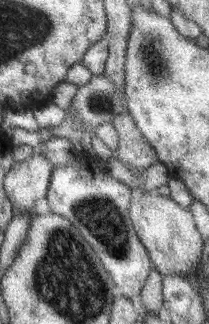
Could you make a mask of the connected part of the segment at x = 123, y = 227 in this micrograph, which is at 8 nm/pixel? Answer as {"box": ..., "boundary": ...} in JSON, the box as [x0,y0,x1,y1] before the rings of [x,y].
{"box":[47,155,154,299],"boundary":[[[84,155],[66,167],[55,168],[47,191],[51,213],[67,218],[79,234],[91,245],[118,290],[130,299],[139,294],[148,275],[154,269],[148,251],[138,239],[130,218],[129,207],[135,193],[108,174],[94,174]]]}

